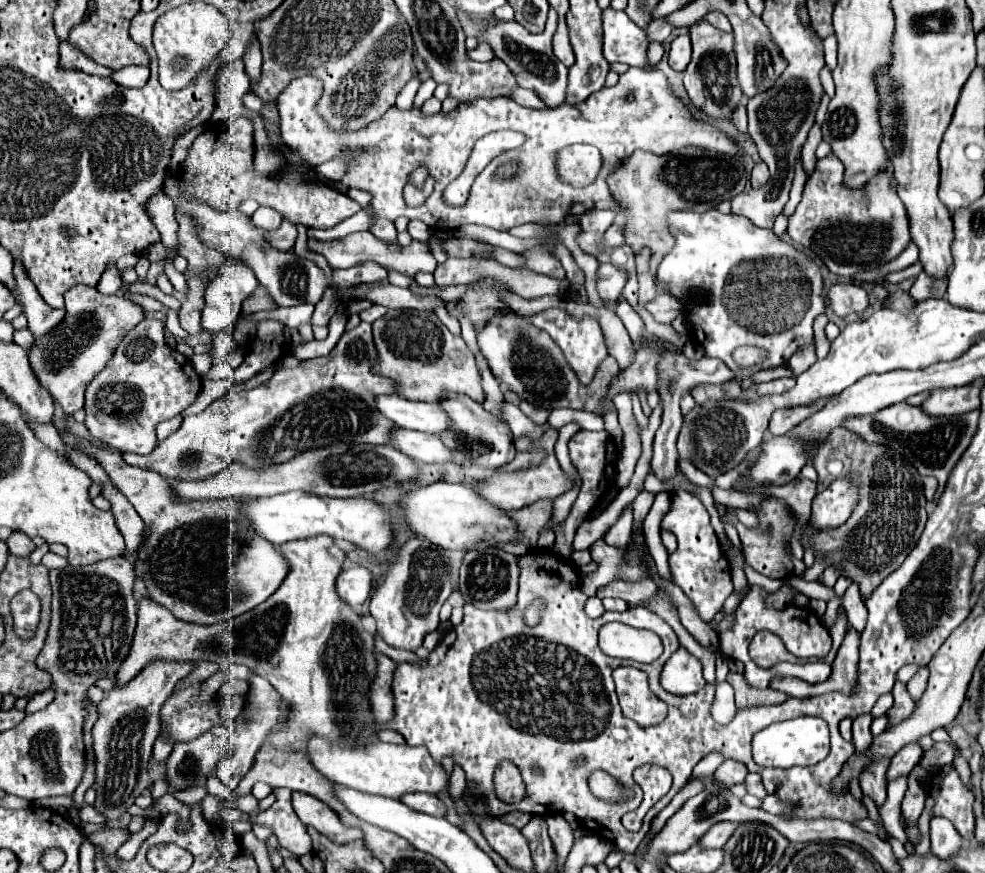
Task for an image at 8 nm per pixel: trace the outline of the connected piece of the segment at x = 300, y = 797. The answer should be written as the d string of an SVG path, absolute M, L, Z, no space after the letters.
M292 793L292 805L298 815L298 819L306 827L314 827L334 843L348 843L354 839L362 839L362 829L356 827L346 827L338 813L330 809L326 803L322 803L318 797L308 795L308 793Z

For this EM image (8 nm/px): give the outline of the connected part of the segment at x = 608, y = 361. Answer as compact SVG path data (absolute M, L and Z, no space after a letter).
M502 311L498 319L490 319L490 323L484 323L478 331L478 347L486 357L494 377L510 391L518 393L522 399L538 407L544 409L570 407L600 416L615 409L613 403L604 401L608 391L606 385L608 379L612 379L612 375L620 371L614 357L606 357L602 361L602 367L598 367L594 379L586 387L582 387L574 371L570 371L570 365L566 363L566 357L562 355L562 349L554 343L554 339L550 339L546 331L534 327L526 317L518 313Z

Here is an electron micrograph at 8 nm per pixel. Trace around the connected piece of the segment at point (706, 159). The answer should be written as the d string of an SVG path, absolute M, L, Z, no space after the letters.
M682 147L676 153L666 153L666 155L654 155L648 151L634 151L630 157L622 159L614 171L606 179L608 189L612 193L614 203L620 207L624 215L624 241L628 247L632 247L634 253L638 253L642 247L648 247L652 251L650 257L650 271L656 275L656 267L666 255L666 251L674 245L672 235L668 233L666 227L666 213L668 211L708 211L722 203L724 199L732 199L738 193L742 193L746 185L746 171L744 165L724 153L702 149L702 147Z

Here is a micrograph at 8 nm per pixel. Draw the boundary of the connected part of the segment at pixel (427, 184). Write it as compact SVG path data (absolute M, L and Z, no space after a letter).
M430 177L424 181L422 187L406 185L406 189L404 189L404 199L406 199L406 203L408 203L408 205L420 205L420 203L430 195L432 187L434 187L434 179L430 179Z

